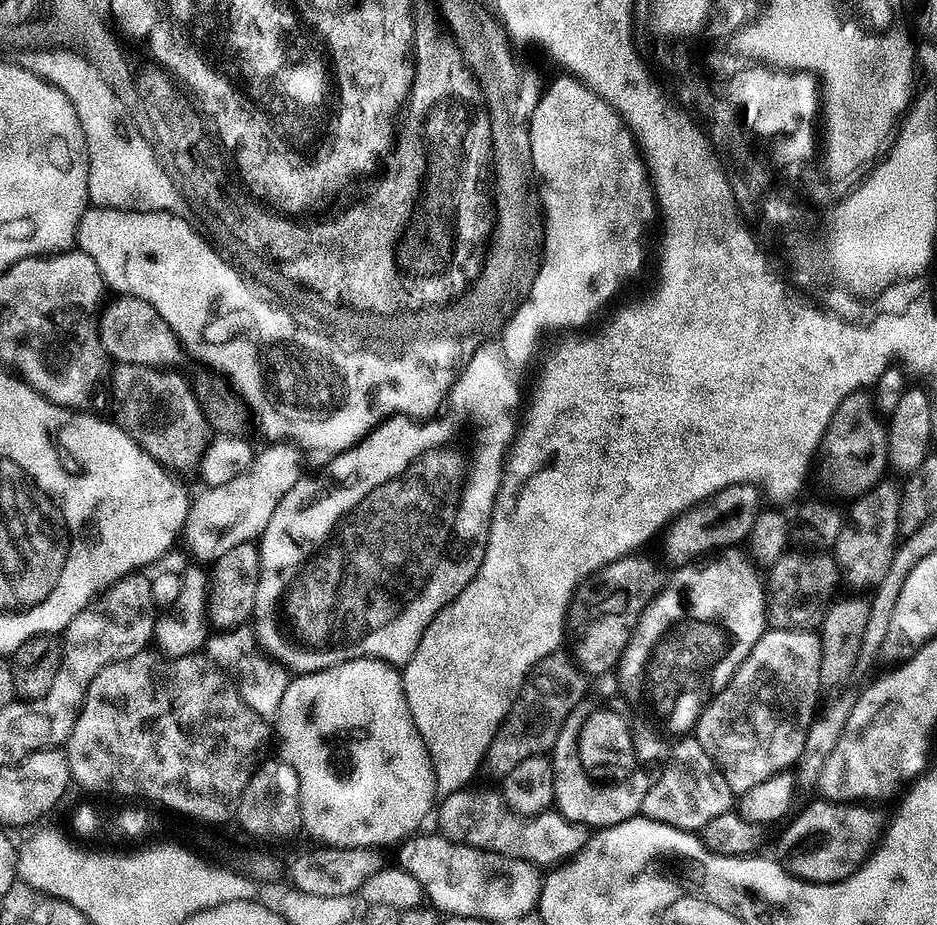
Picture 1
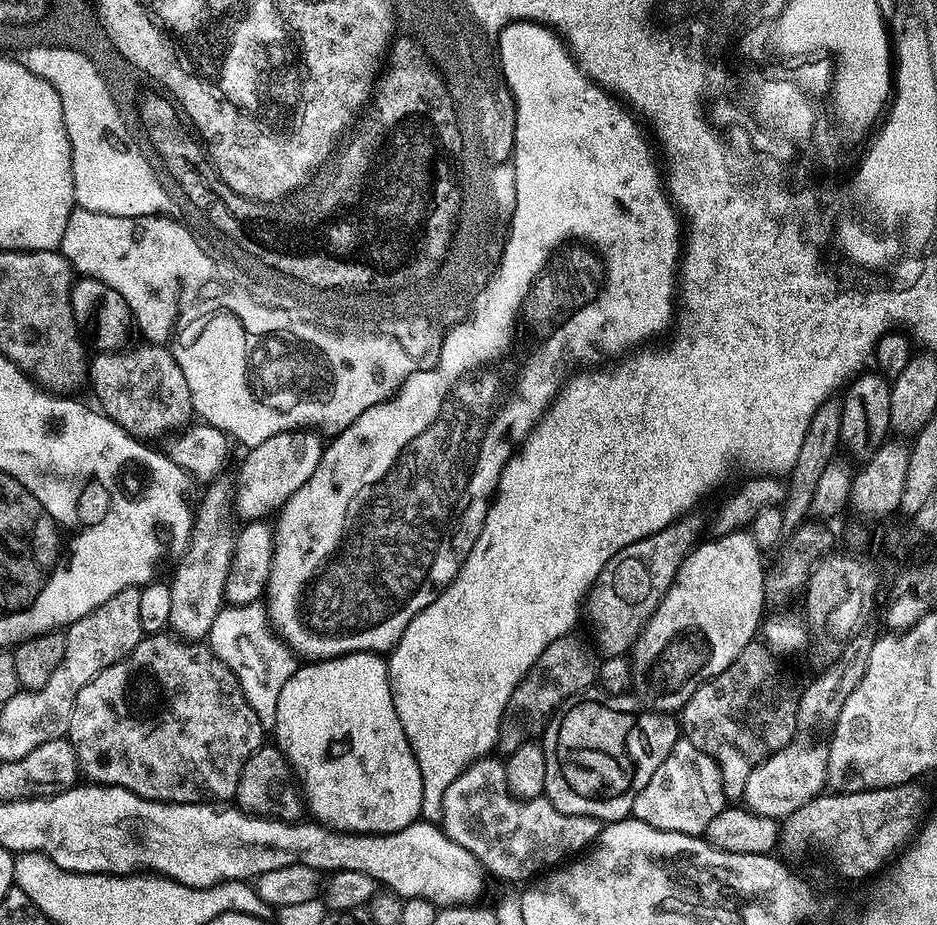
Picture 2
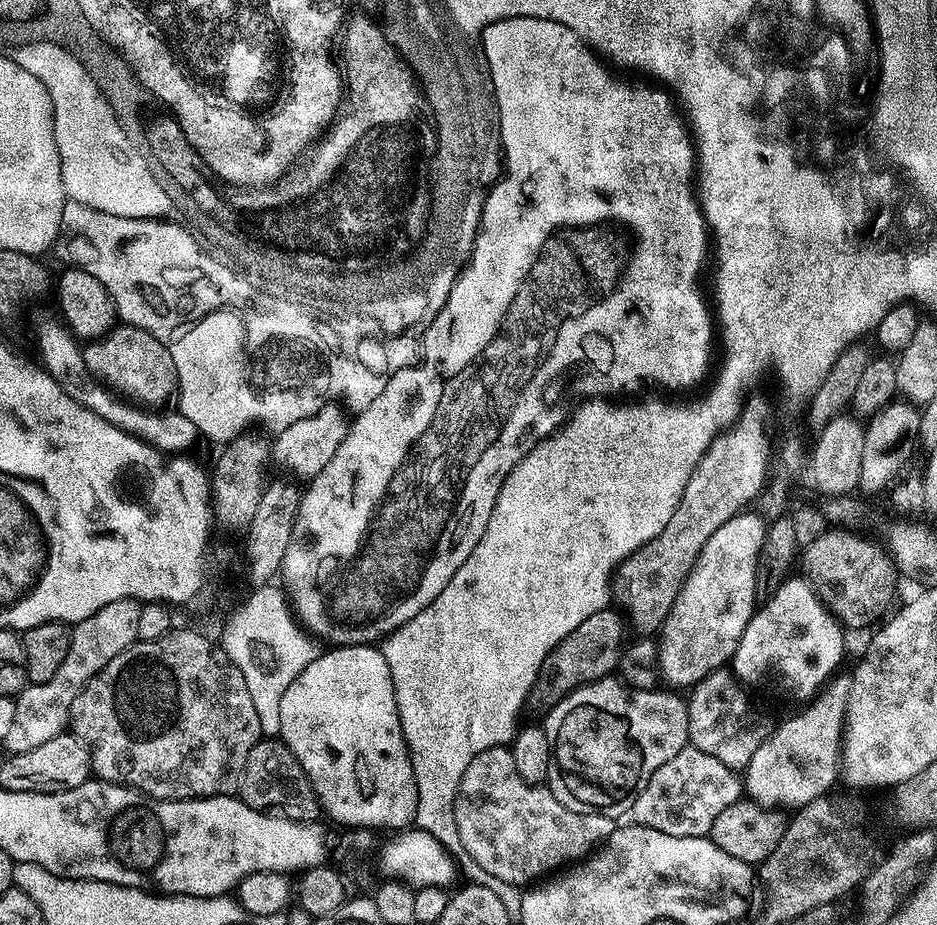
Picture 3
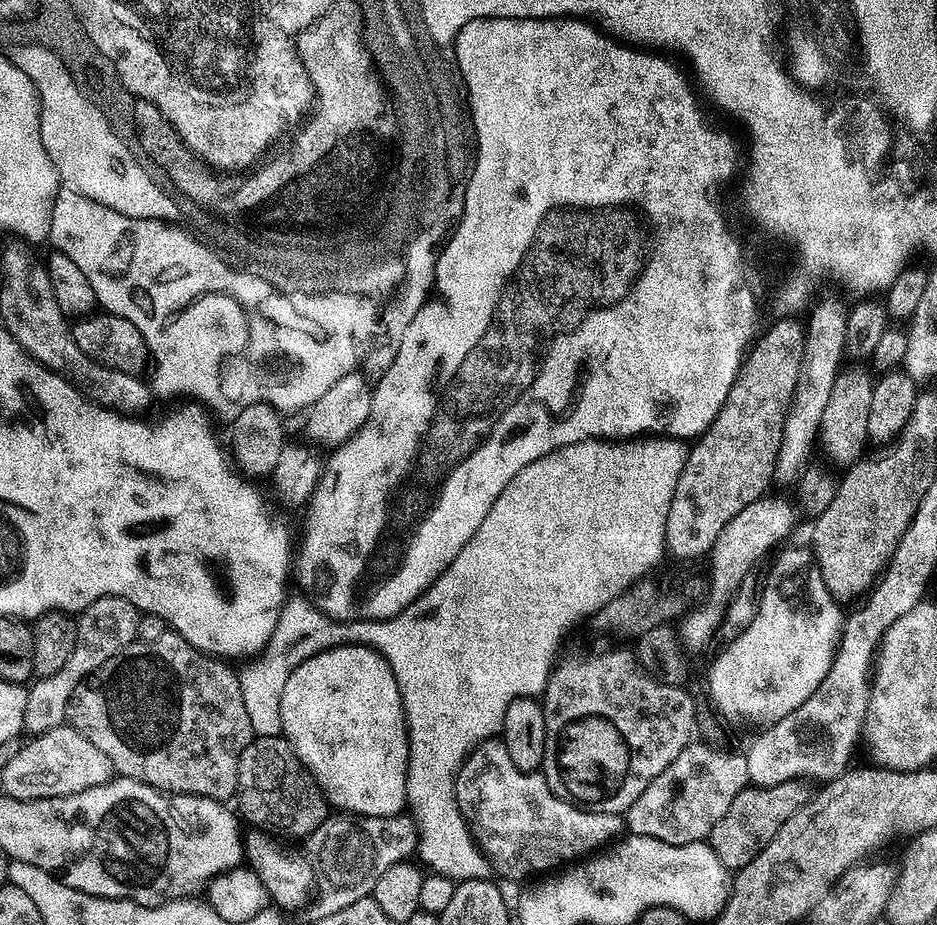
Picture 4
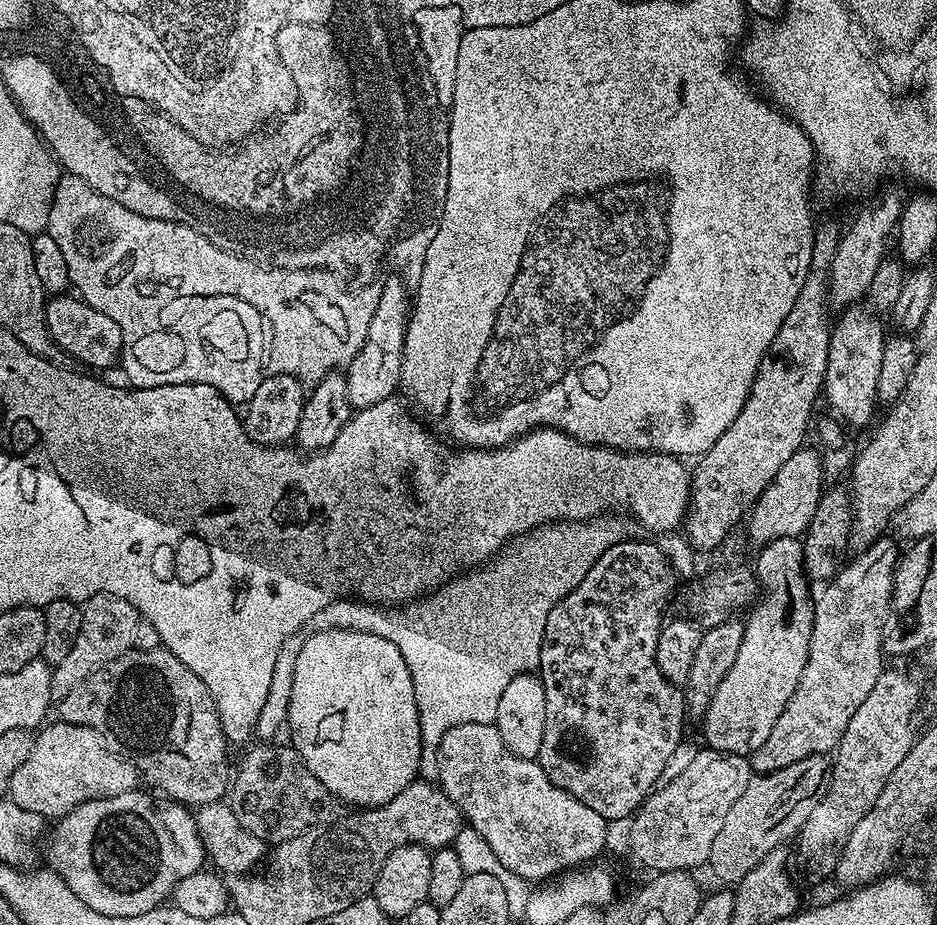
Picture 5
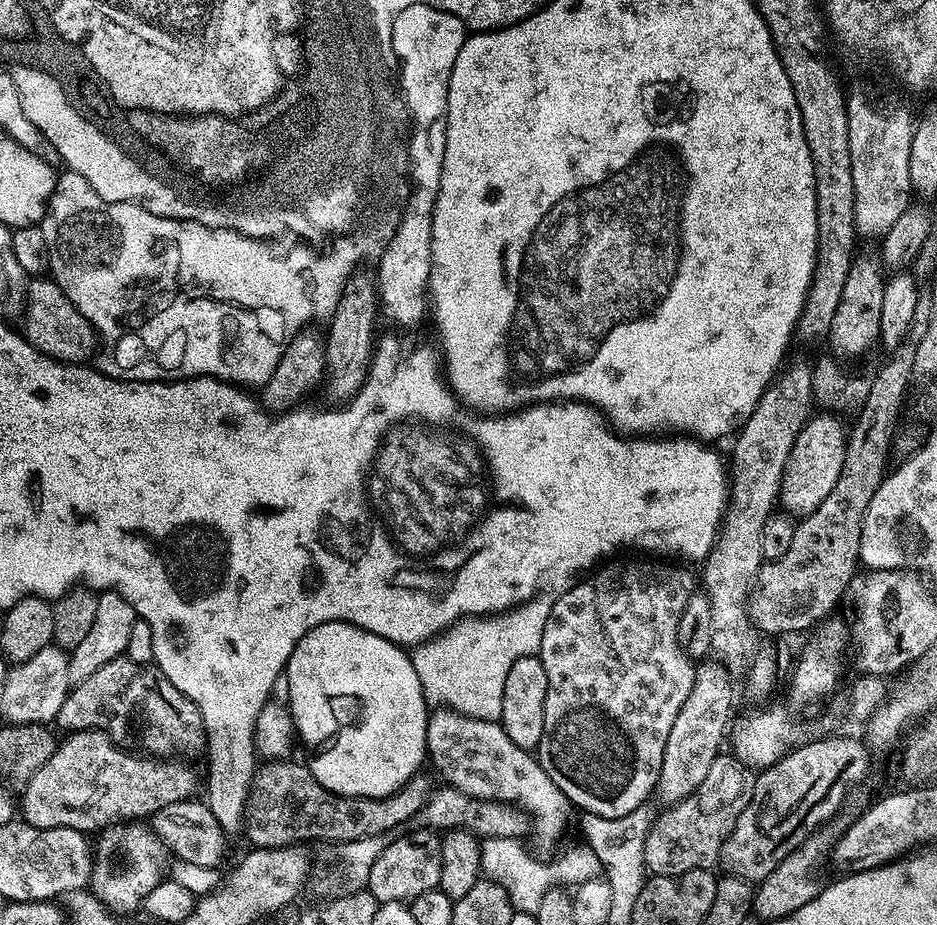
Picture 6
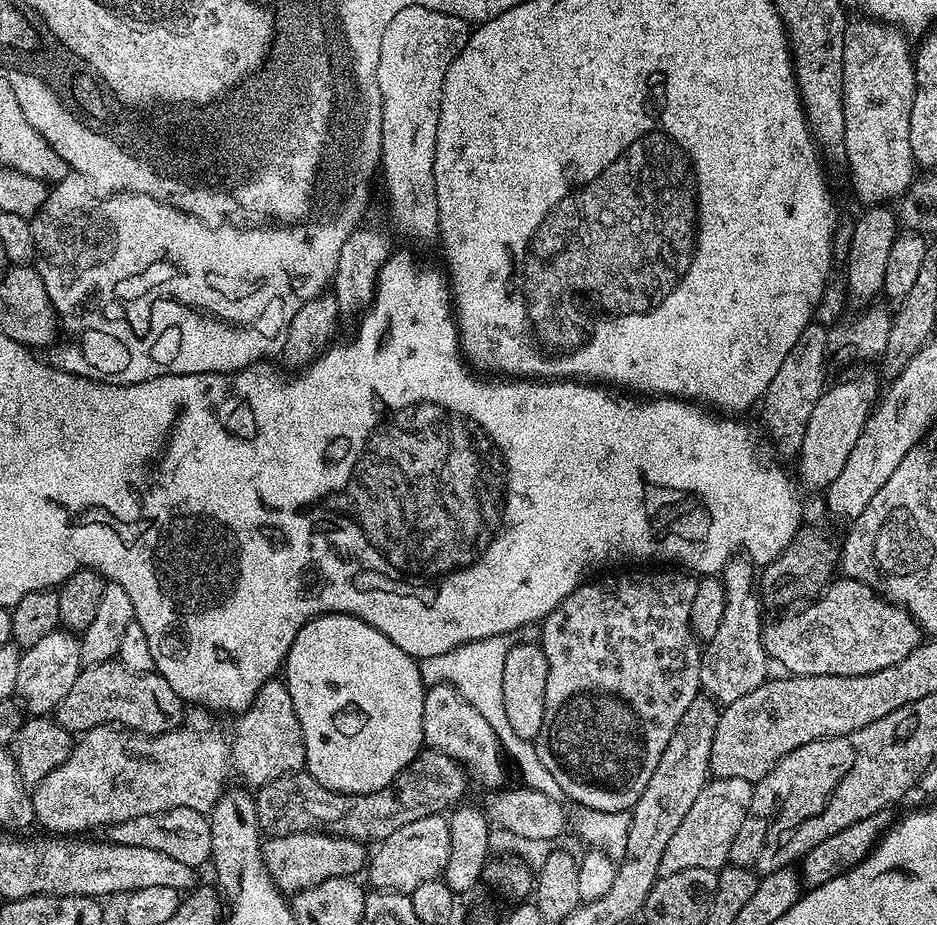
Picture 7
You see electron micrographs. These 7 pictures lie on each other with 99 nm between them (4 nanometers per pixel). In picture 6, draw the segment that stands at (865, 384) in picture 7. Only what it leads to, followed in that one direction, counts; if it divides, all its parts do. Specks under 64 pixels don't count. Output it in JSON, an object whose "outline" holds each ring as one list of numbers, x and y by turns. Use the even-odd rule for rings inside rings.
{"outline":[[832,414,813,415,804,423,803,430,790,450,780,482,778,504,785,508,785,513,793,512,788,513,793,517,803,518,818,510,818,506,826,502,826,494,834,490,838,474,842,474,842,462,846,454,846,428,836,420,839,419]]}

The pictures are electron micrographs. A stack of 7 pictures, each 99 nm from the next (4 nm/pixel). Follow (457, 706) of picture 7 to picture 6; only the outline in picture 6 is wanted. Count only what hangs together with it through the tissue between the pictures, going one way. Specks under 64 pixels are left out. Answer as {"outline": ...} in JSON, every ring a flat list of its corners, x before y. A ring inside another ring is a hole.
{"outline":[[451,710,433,711,428,718,427,759,444,775,445,785,462,790,467,796,500,801,527,813,531,835,536,835,542,847,548,848,563,838,568,819,574,813,573,805,569,804,566,794,550,782,535,755,510,742,499,722,479,720]]}

